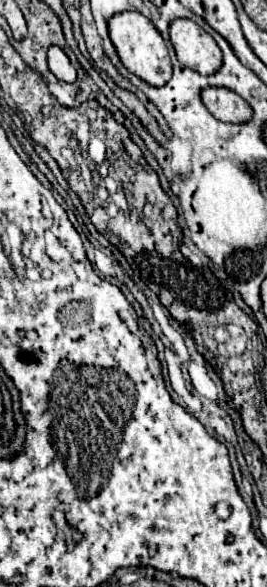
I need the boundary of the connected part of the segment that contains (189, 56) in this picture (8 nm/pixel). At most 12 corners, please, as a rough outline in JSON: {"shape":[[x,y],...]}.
{"shape":[[176,19],[170,41],[182,65],[202,75],[222,67],[218,43]]}

